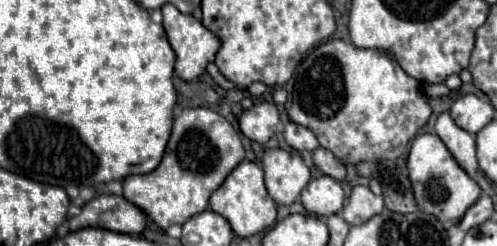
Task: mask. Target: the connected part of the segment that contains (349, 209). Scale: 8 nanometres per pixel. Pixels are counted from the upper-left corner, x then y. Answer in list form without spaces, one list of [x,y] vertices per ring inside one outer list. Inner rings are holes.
[[[355,186],[339,214],[345,218],[345,222],[349,222],[349,226],[359,226],[365,224],[371,216],[379,214],[383,208],[383,196],[375,196],[369,186]]]

